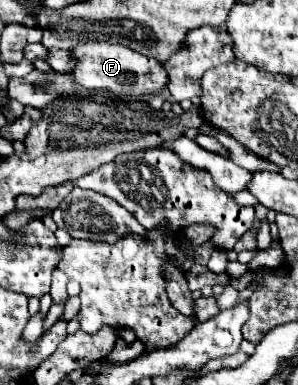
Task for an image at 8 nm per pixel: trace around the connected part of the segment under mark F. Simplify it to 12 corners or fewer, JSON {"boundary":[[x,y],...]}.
{"boundary":[[79,43],[73,75],[123,97],[161,93],[163,65],[121,45]]}

